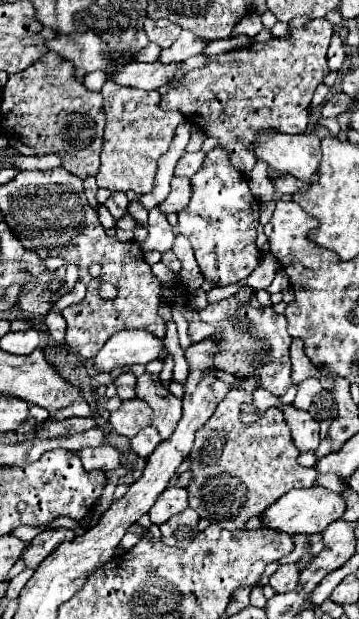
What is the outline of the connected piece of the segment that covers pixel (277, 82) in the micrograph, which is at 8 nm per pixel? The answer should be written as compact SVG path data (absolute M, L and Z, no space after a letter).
M311 19L307 29L291 29L289 39L269 39L263 43L251 43L251 47L233 49L213 57L213 61L203 67L189 71L183 83L163 95L163 109L183 109L191 123L199 127L207 137L215 137L219 147L229 151L231 165L241 173L249 173L255 167L253 137L259 129L277 129L281 133L305 133L307 131L307 107L311 103L315 87L329 73L327 47L331 43L333 25L327 19Z

